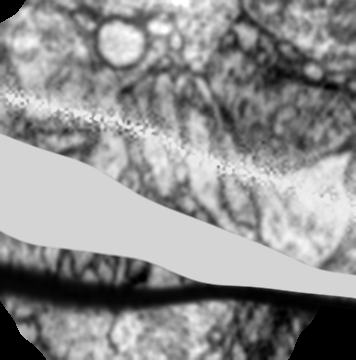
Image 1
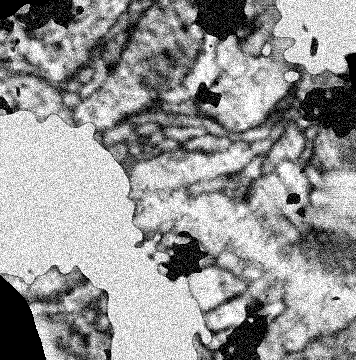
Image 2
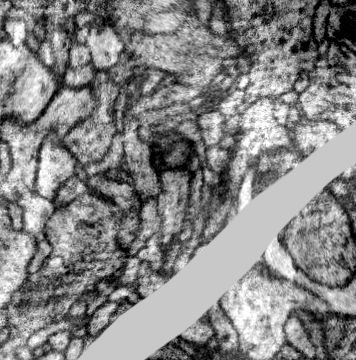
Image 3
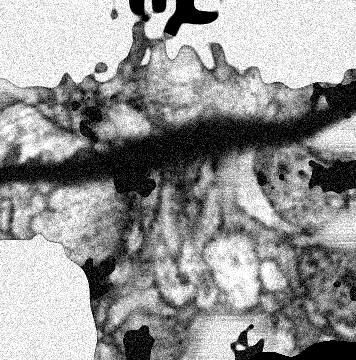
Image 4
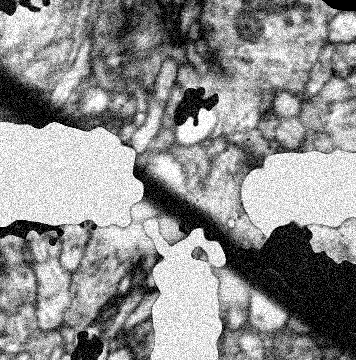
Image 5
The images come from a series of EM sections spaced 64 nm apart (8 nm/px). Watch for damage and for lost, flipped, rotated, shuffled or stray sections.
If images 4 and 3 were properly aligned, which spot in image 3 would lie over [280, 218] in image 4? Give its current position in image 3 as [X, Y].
[303, 275]

